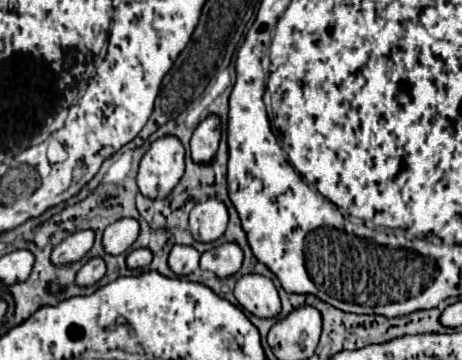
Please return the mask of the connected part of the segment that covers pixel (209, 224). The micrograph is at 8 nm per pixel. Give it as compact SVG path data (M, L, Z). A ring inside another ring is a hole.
M208 199L196 203L190 211L190 233L196 241L210 243L224 235L228 225L228 211L226 205L218 199Z

